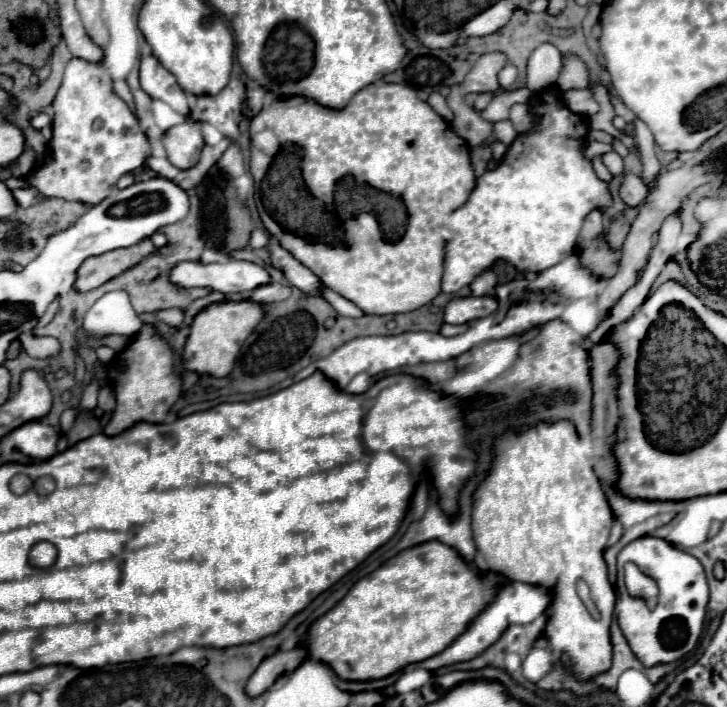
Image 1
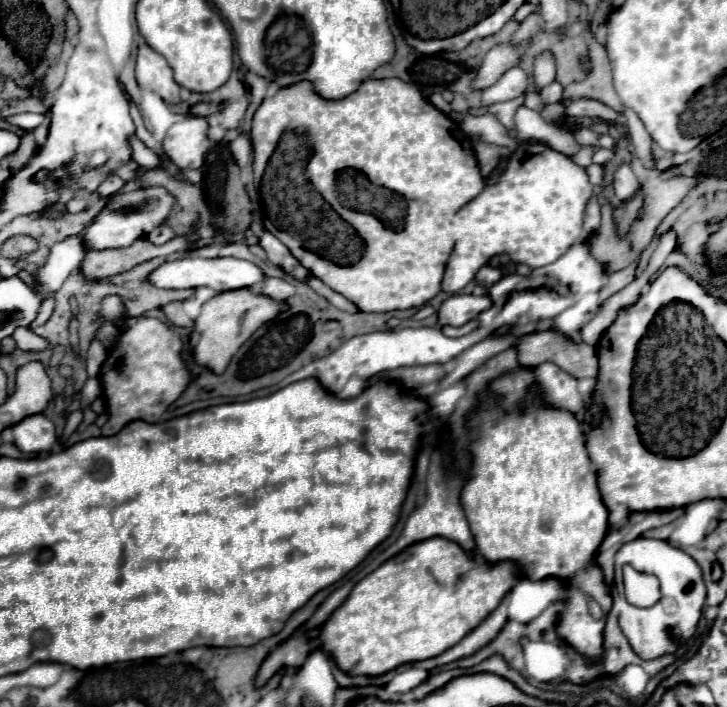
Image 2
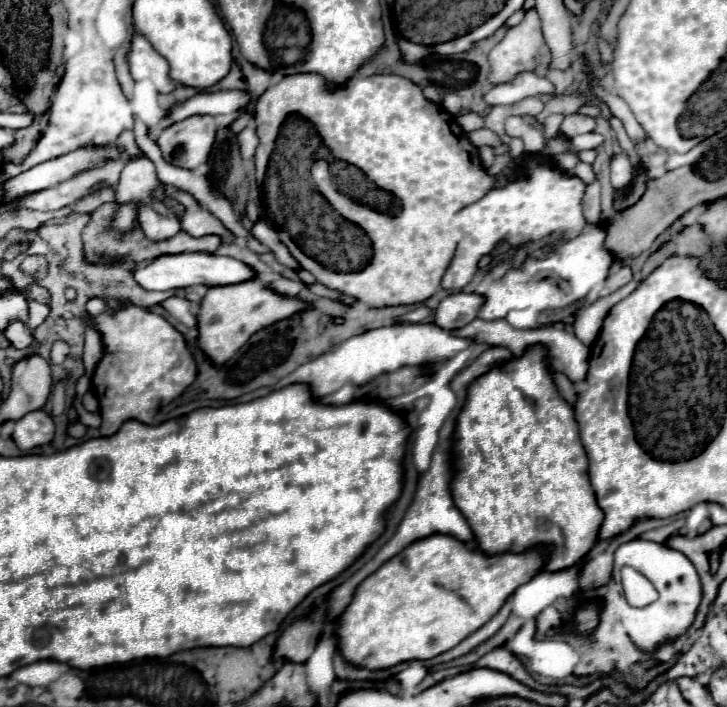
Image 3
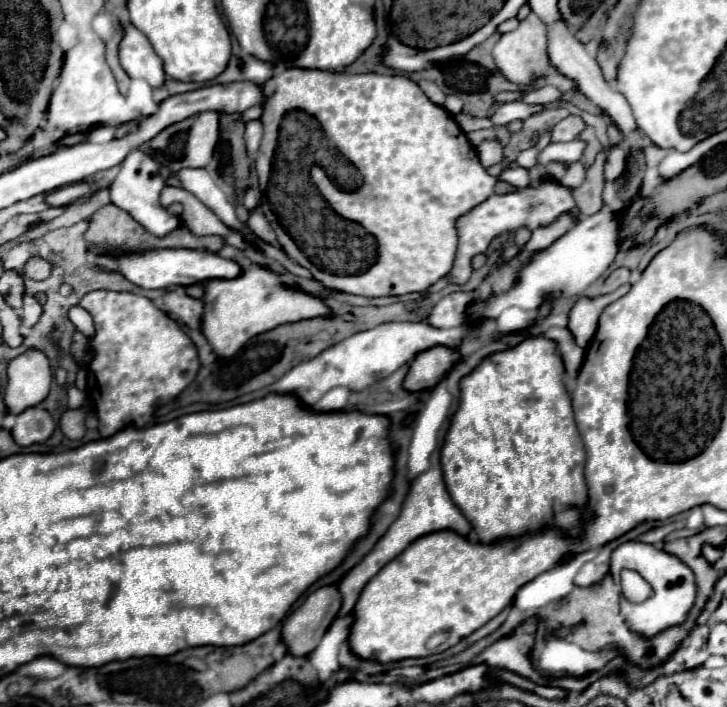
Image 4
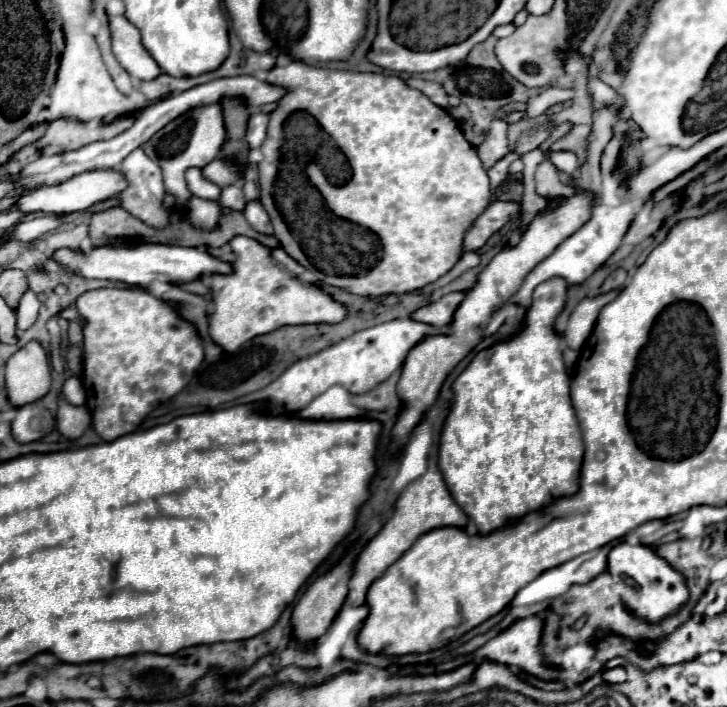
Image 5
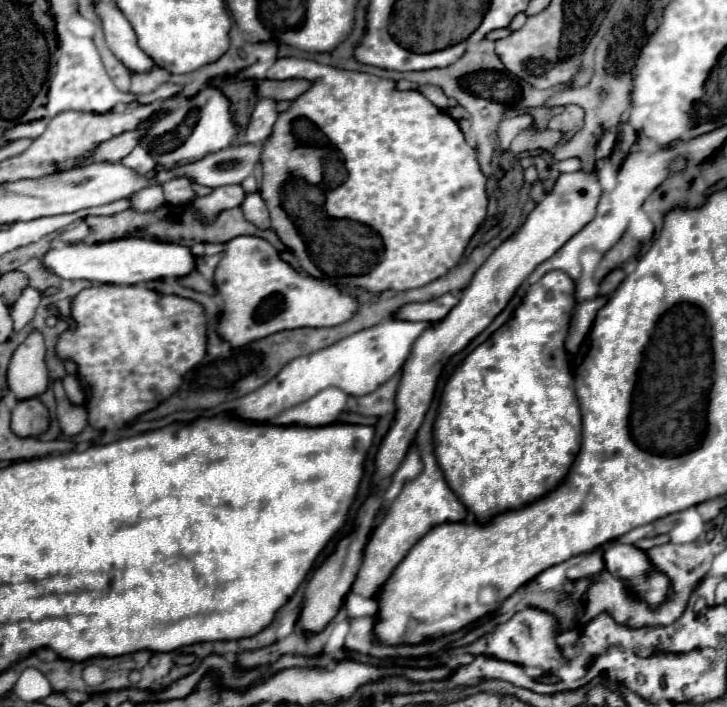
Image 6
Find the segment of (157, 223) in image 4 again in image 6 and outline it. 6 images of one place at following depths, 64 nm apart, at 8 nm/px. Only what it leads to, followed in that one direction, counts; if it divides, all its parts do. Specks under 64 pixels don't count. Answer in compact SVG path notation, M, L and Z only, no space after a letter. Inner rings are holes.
M136 146L136 150L132 150L124 160L122 164L126 168L132 168L134 172L146 176L146 178L154 178L156 174L156 162L152 162L150 154L142 148L142 146ZM150 184L148 188L142 188L140 192L134 192L128 196L132 210L136 212L152 212L158 210L160 206L164 206L164 194L160 184Z

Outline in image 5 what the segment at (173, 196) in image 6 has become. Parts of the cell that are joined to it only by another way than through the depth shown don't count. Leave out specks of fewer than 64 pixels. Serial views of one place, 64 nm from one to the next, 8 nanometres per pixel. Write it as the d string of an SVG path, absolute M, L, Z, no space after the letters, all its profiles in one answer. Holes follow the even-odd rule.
M202 106L200 110L190 110L188 114L184 114L184 118L176 118L176 122L164 126L164 130L160 130L160 134L154 134L142 148L154 162L160 164L166 192L174 194L178 198L178 204L186 204L188 198L192 196L184 180L186 168L210 164L216 158L220 146L224 144L224 138L226 138L226 130L224 130L222 108Z

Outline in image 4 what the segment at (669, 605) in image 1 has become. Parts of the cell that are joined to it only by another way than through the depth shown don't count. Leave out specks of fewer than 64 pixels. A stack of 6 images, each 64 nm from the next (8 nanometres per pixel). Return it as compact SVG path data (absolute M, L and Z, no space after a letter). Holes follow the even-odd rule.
M624 542L612 552L612 564L610 564L610 574L612 578L620 578L620 570L630 568L636 570L650 586L654 588L654 596L648 598L642 604L632 604L628 600L620 600L620 614L626 622L626 626L638 634L644 640L654 638L656 634L678 626L686 622L688 612L692 610L696 602L696 582L694 582L694 572L684 564L678 556L668 554L666 550L654 546L654 544L644 544L644 542Z

